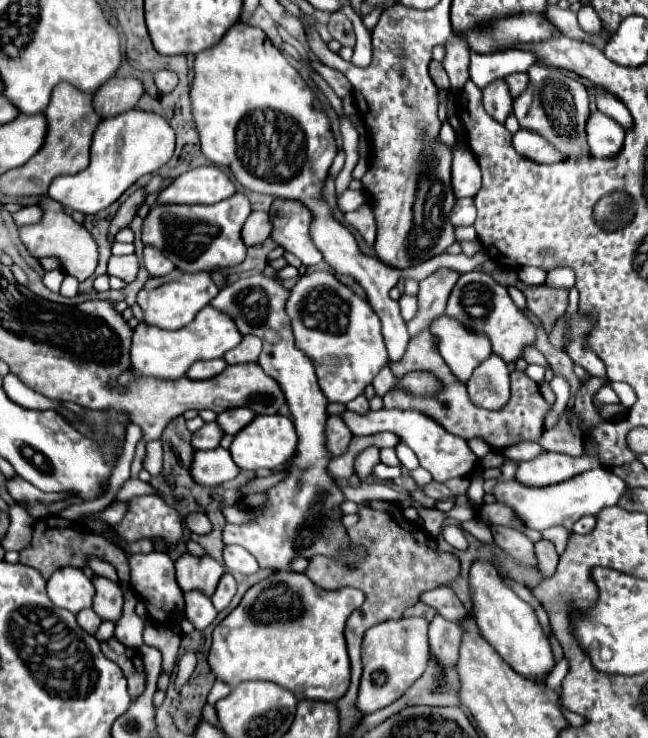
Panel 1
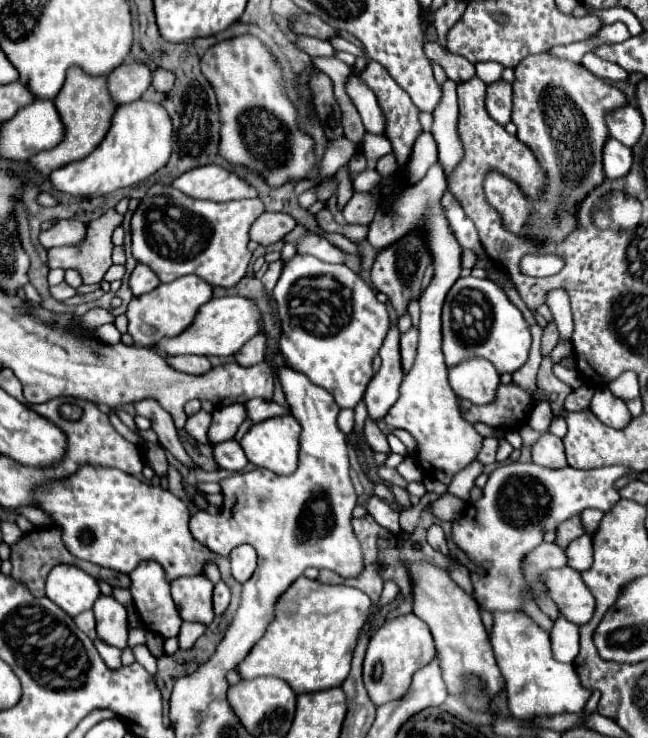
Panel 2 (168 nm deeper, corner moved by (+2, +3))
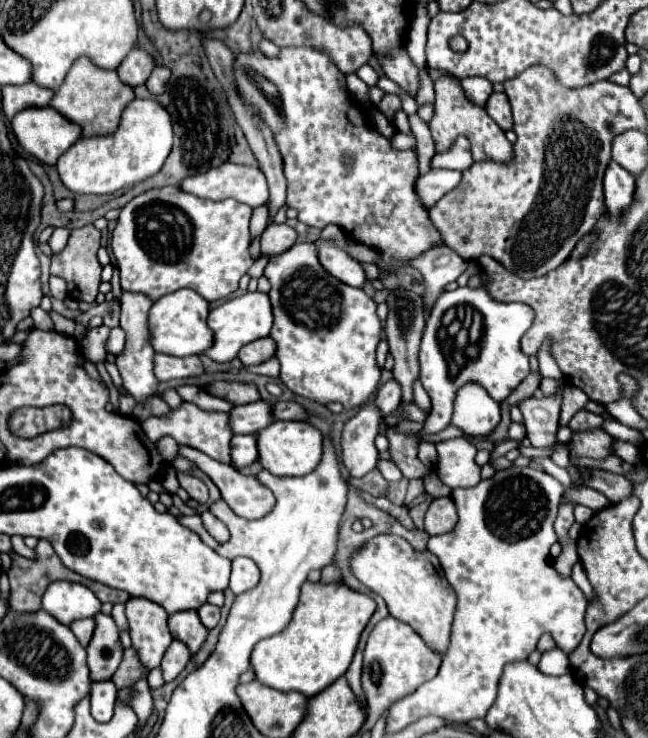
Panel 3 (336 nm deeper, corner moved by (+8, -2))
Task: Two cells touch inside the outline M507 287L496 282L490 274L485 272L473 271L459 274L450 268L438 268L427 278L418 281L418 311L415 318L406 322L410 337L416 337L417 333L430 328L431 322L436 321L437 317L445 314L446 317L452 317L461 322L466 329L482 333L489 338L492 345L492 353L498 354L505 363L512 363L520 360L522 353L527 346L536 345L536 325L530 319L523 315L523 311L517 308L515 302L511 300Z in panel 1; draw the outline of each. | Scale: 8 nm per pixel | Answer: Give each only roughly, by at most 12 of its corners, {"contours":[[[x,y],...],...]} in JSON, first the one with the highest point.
{"contours":[[[438,268],[418,281],[418,311],[410,337],[445,313],[459,272]],[[473,269],[444,314],[484,334],[505,363],[536,345],[507,289]]]}

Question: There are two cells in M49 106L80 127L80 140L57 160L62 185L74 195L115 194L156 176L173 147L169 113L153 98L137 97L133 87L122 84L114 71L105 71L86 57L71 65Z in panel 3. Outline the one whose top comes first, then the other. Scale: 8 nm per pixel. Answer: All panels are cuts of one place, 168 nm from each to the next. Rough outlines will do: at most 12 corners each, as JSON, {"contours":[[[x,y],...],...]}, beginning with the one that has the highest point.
{"contours":[[[86,57],[71,65],[49,106],[80,139],[117,131],[136,97]],[[135,97],[117,131],[57,160],[74,195],[115,194],[156,176],[169,113]]]}

